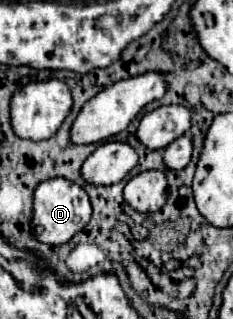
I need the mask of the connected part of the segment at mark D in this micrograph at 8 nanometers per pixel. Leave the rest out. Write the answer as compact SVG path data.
M50 178L36 186L34 190L34 204L32 204L32 232L34 236L48 244L48 246L60 246L66 244L76 232L80 232L92 214L92 206L88 200L88 194L74 182L68 182L66 178Z

